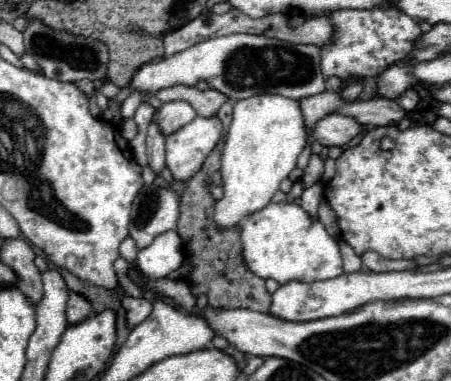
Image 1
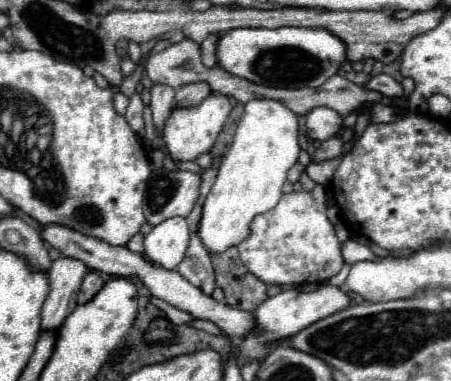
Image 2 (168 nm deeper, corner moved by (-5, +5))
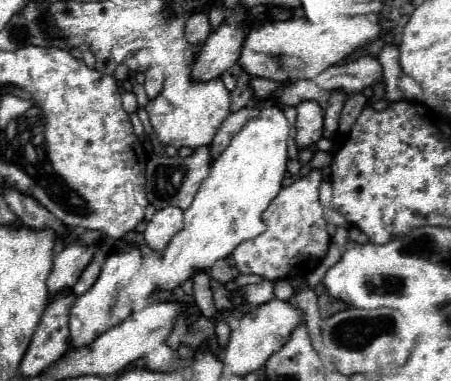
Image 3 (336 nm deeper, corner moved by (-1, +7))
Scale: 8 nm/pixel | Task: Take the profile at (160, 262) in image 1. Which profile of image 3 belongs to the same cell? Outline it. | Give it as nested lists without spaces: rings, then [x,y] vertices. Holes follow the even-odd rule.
[[[174,205],[158,209],[154,217],[148,221],[144,231],[148,247],[154,251],[166,249],[166,245],[170,243],[170,237],[174,237],[174,233],[182,229],[182,217],[184,217],[184,211]]]

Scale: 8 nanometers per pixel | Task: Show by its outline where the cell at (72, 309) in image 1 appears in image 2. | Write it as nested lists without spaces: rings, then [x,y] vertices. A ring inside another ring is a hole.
[[[88,273],[88,275],[84,277],[84,281],[82,281],[82,287],[80,287],[80,293],[78,293],[78,303],[84,305],[84,303],[88,303],[90,299],[94,299],[96,293],[102,289],[102,285],[104,285],[104,281],[102,281],[98,275]]]

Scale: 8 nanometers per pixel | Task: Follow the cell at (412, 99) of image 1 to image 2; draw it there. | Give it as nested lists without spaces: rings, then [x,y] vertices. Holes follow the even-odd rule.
[[[384,73],[372,77],[364,87],[366,87],[366,89],[372,89],[372,91],[378,91],[378,93],[382,93],[382,95],[386,95],[386,97],[402,97],[402,95],[404,95],[402,85],[400,85],[394,77],[384,75]]]

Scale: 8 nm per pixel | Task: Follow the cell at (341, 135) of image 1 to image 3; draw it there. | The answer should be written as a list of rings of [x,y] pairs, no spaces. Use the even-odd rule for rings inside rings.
[[[302,101],[296,111],[296,145],[304,149],[322,137],[324,113],[316,101]]]

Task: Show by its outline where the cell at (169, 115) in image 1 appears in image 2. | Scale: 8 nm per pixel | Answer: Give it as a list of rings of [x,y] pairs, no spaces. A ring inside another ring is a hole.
[[[192,83],[180,87],[176,91],[176,107],[194,107],[202,103],[208,95],[210,95],[210,87],[206,87],[206,83]]]

